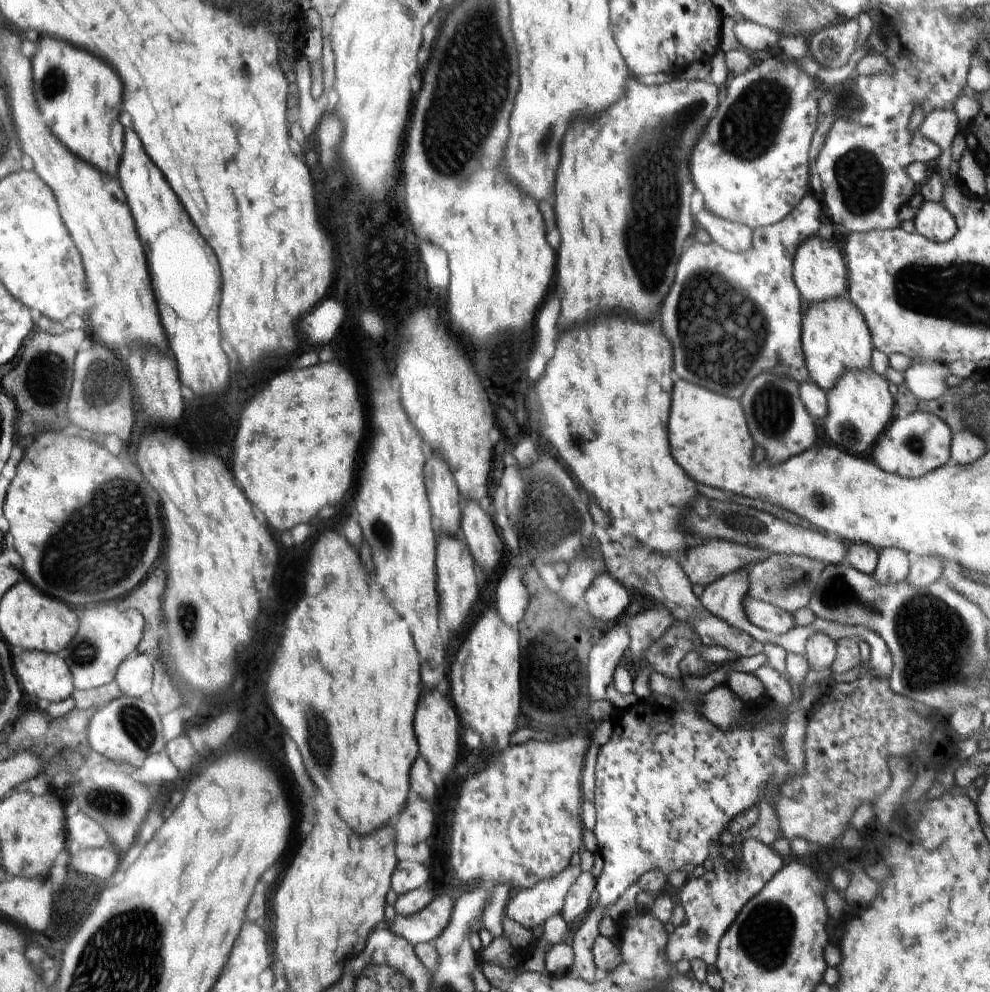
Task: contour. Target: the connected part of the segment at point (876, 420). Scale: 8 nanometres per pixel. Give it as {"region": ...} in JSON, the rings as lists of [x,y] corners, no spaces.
{"region":[[[848,369],[844,371],[833,384],[833,389],[827,392],[828,413],[824,417],[824,430],[830,436],[830,440],[840,446],[840,450],[852,453],[857,457],[867,457],[871,454],[873,446],[877,440],[883,435],[886,427],[893,420],[892,406],[894,406],[894,398],[888,391],[889,380],[882,377],[880,373],[876,373],[874,369]]]}

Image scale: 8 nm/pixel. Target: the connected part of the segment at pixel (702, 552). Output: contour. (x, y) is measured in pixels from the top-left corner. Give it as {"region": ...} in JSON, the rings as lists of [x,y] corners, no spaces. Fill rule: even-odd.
{"region":[[[718,540],[692,546],[681,556],[682,568],[692,584],[708,586],[720,574],[730,574],[746,565],[758,562],[763,553],[757,548],[745,547],[733,542]]]}

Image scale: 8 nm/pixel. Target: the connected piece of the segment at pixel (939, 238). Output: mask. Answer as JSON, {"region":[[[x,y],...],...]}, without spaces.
{"region":[[[922,202],[914,222],[915,232],[935,243],[949,241],[957,231],[956,221],[943,203]]]}

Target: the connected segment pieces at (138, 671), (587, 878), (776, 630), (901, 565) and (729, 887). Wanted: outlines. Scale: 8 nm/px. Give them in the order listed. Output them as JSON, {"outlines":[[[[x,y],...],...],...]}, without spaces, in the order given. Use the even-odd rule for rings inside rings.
{"outlines":[[[[136,652],[118,668],[115,680],[122,689],[123,696],[138,698],[150,693],[154,676],[150,660],[152,657]]],[[[581,872],[580,876],[574,881],[574,884],[568,889],[567,895],[564,897],[564,906],[561,915],[568,923],[576,921],[584,912],[591,909],[590,893],[595,890],[597,878],[592,873]]],[[[748,599],[743,604],[746,618],[752,623],[772,634],[786,634],[796,627],[792,615],[769,602],[758,599]]],[[[896,547],[882,549],[876,570],[871,574],[879,585],[893,585],[905,580],[909,571],[908,554]]],[[[743,839],[741,847],[741,854],[732,863],[720,863],[699,878],[689,876],[681,887],[678,898],[685,910],[686,924],[682,923],[668,935],[662,949],[670,969],[678,961],[691,961],[694,958],[700,958],[707,966],[713,965],[720,939],[738,916],[739,910],[784,866],[780,855],[763,842]]]]}

